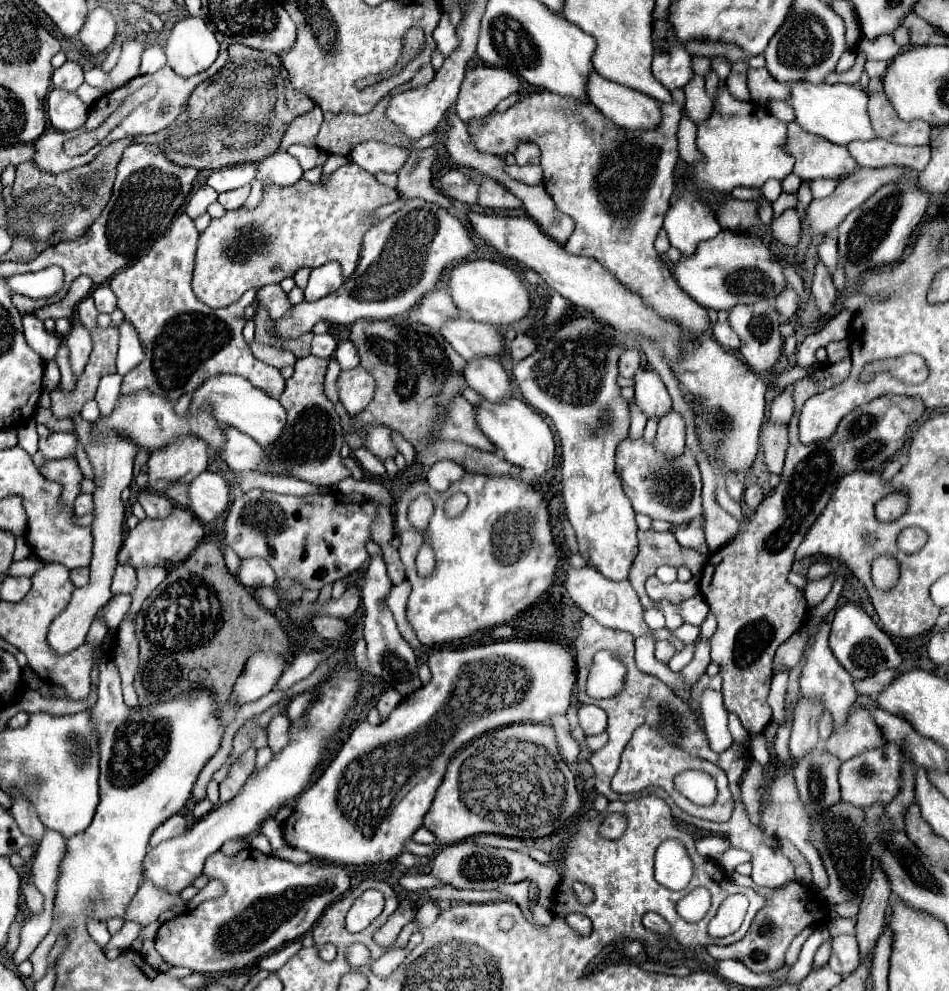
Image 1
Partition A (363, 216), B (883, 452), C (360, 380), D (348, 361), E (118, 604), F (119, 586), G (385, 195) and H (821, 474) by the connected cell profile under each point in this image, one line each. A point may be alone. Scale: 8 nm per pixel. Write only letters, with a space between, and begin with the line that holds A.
A G
B H
C
D
E
F

